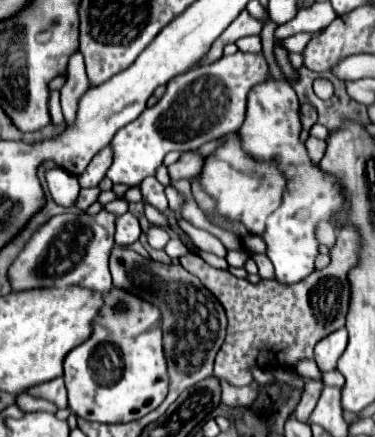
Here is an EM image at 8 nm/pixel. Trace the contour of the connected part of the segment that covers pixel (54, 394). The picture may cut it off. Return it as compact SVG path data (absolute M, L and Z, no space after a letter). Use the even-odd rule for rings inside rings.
M56 378L56 380L50 380L46 384L38 384L36 388L28 388L30 396L34 398L44 398L44 400L50 400L52 404L56 404L56 408L66 408L68 406L68 400L66 400L66 388L64 388L64 380L62 378Z

